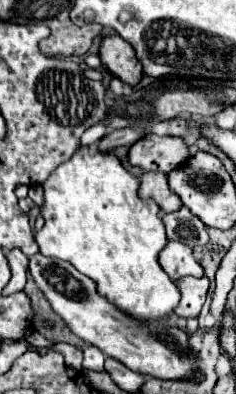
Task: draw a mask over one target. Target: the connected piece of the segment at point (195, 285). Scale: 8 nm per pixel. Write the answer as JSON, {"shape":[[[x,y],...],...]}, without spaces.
{"shape":[[[182,277],[176,287],[180,289],[180,303],[178,307],[174,309],[176,315],[188,319],[188,317],[198,317],[200,315],[200,309],[206,301],[206,295],[208,295],[208,287],[210,287],[210,281],[208,277]]]}

